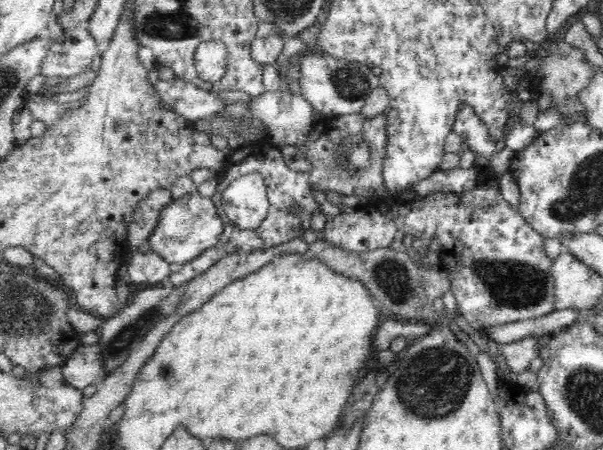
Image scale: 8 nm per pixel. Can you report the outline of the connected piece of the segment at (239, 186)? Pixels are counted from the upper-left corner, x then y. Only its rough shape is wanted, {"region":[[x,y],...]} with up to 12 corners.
{"region":[[255,172],[236,178],[222,200],[235,228],[259,227],[270,210]]}

